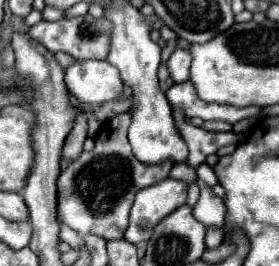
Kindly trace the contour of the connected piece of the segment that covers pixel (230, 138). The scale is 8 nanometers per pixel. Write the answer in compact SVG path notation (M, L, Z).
M173 109L172 112L176 126L190 148L190 154L186 160L188 166L198 166L206 160L208 154L214 154L218 148L226 144L240 144L244 140L244 134L236 134L236 132L206 132L204 128L196 128L188 124L183 111Z

